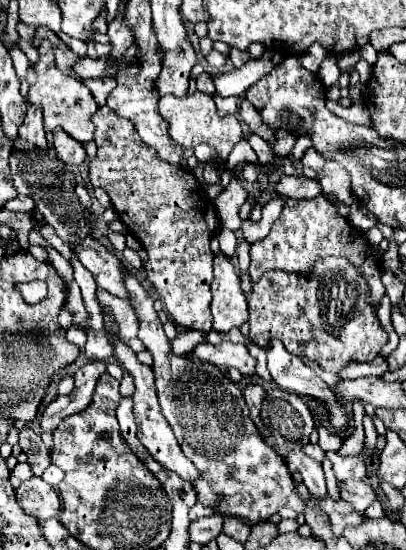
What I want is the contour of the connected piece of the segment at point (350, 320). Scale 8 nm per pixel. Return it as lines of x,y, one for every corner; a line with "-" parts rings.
346,257
318,259
308,275
274,269
264,273
258,283
250,281
250,285
252,291
246,297
250,307
250,339
260,347
268,347
270,339
280,339
290,353
318,363
324,371
338,373
350,361
372,361
388,343
388,333
384,331
376,315
376,305
370,299
370,287

